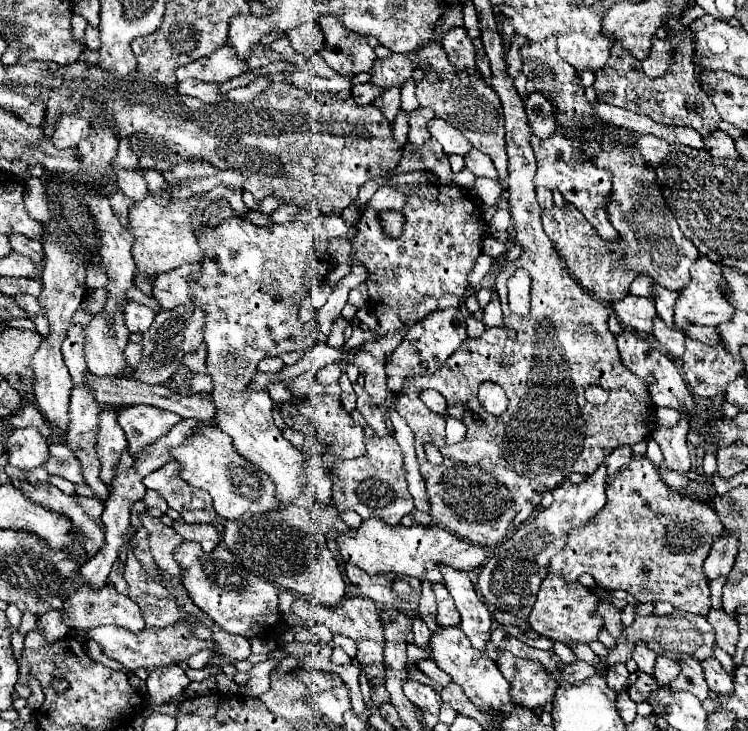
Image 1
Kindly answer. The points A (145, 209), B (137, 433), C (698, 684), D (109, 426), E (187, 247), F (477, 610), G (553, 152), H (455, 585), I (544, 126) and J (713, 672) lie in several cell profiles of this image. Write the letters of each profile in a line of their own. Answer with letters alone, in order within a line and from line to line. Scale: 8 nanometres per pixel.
A E
B
C
D
F H
G
I
J

